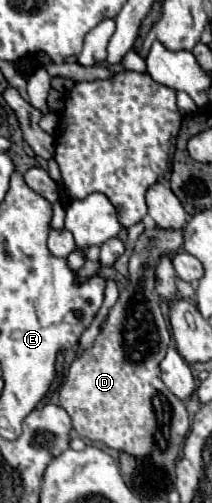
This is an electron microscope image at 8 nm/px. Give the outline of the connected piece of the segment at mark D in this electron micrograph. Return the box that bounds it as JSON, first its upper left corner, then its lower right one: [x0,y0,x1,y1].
[61,227,189,465]

